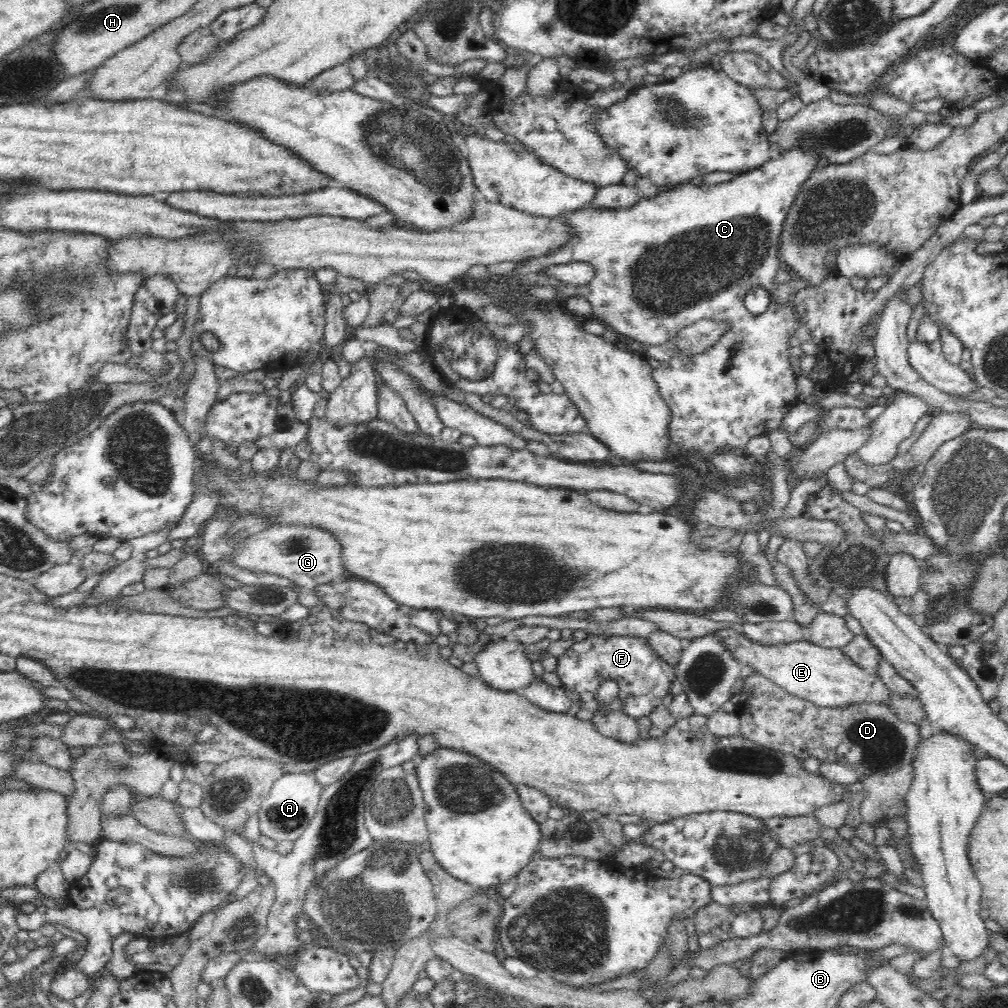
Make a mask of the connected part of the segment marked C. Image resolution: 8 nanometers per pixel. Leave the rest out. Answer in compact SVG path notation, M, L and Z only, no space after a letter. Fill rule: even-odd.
M792 148L751 172L734 175L732 180L723 184L694 186L680 183L676 188L660 189L653 198L641 198L629 207L586 206L573 210L563 215L571 228L565 245L550 254L518 261L518 268L507 276L523 287L555 284L560 296L587 298L591 304L591 317L646 346L670 342L678 332L703 319L728 323L728 330L712 348L701 354L674 354L672 358L660 361L660 367L653 369L653 377L662 398L670 407L668 436L682 452L708 457L722 450L744 453L752 438L768 435L775 428L784 431L782 420L800 402L796 392L797 375L788 356L791 348L788 338L795 334L798 327L793 303L782 306L773 303L766 308L766 312L752 314L746 310L744 298L754 287L762 287L772 294L778 290L780 283L776 281L776 273L780 269L778 250L784 220L810 174L821 165L821 156ZM569 262L592 264L596 269L594 278L588 284L574 288L555 283L552 278L543 275L545 268Z

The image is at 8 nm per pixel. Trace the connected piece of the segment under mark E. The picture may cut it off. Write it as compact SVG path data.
M730 627L716 630L714 633L722 637L724 645L742 667L752 667L754 672L766 676L788 693L816 706L834 708L834 706L852 706L858 702L890 704L890 694L893 692L884 685L878 672L869 674L864 668L855 664L842 649L823 648L810 640L762 646Z

